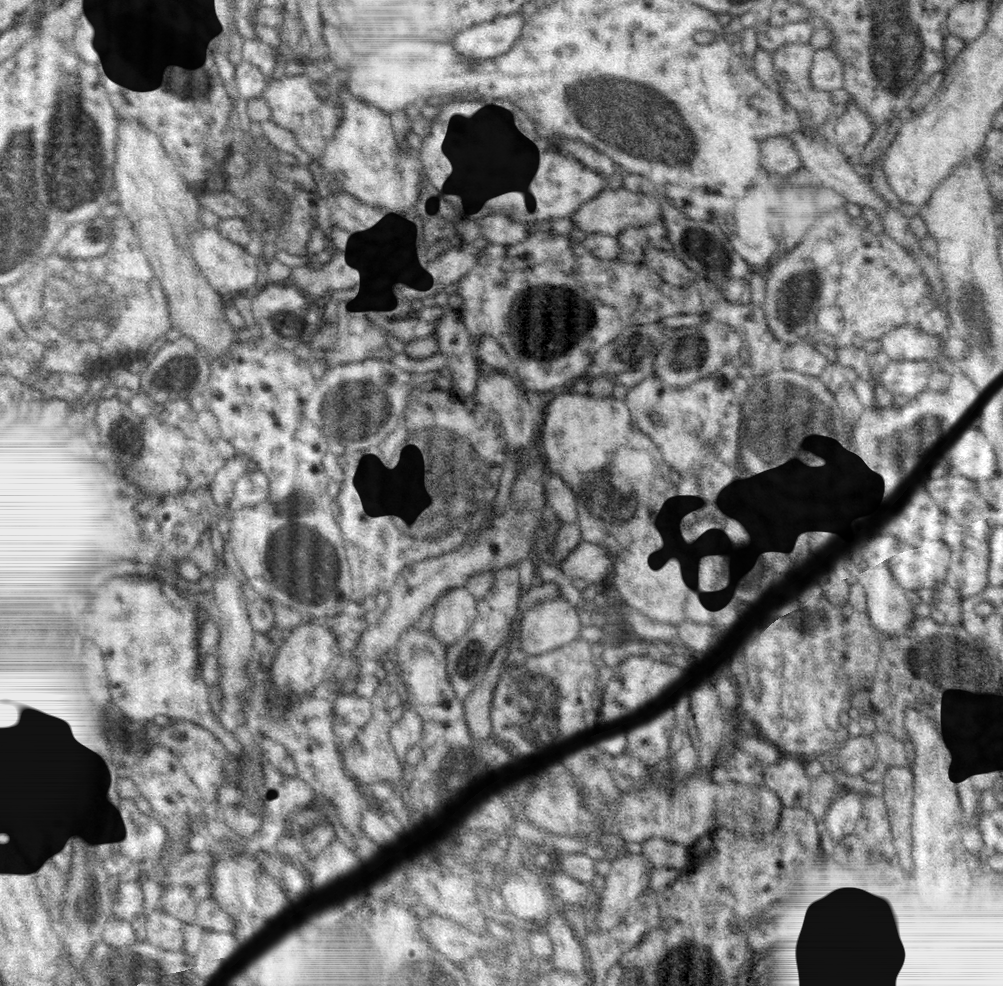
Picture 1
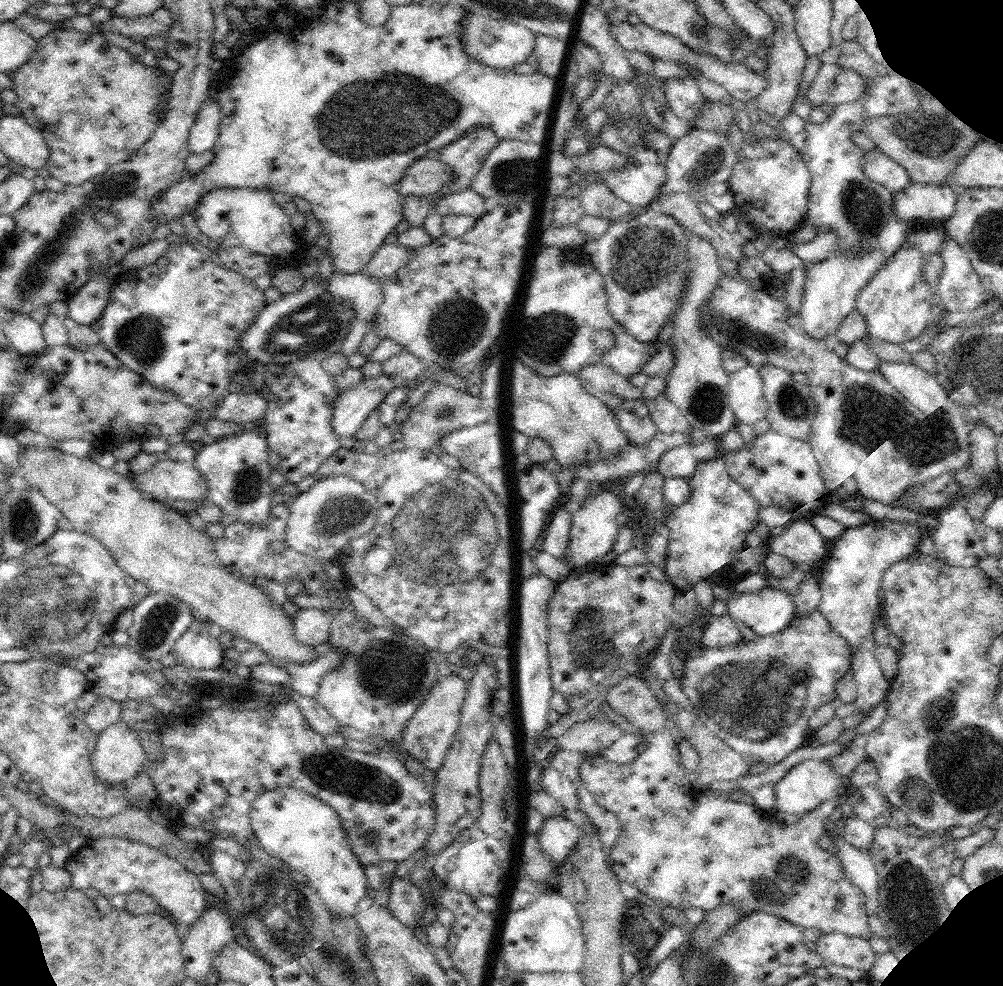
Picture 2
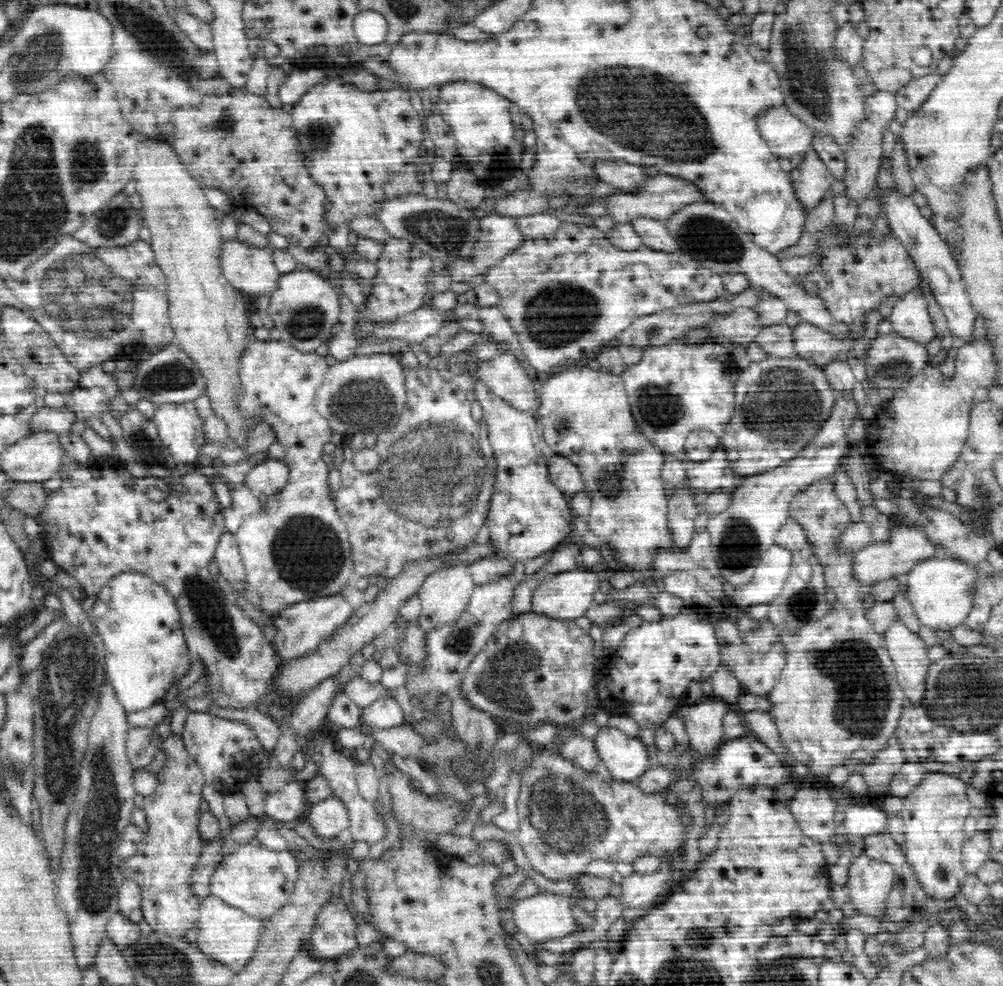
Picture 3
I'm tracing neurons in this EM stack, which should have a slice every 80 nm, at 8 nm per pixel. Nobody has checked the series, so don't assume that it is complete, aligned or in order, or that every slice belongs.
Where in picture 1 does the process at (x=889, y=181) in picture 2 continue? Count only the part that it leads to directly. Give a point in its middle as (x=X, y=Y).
(x=969, y=450)

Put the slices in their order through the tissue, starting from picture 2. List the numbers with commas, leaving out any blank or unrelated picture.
2, 3, 1

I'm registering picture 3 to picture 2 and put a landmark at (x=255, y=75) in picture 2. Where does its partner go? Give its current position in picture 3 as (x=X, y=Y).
(x=573, y=6)

